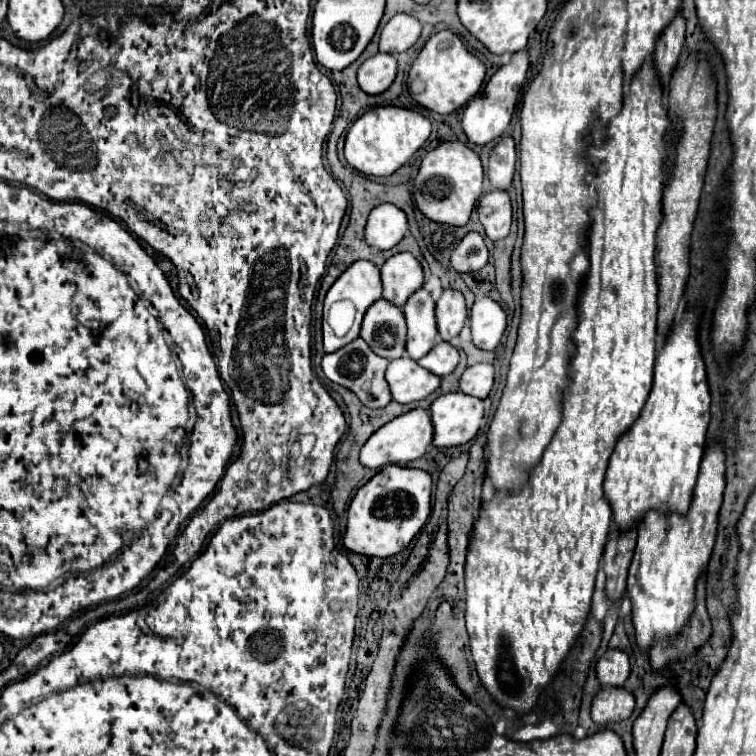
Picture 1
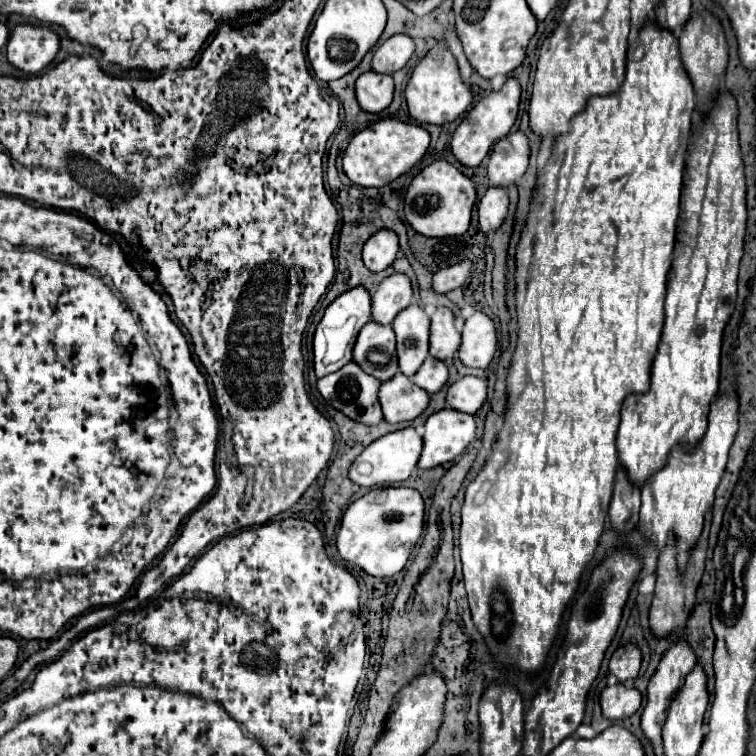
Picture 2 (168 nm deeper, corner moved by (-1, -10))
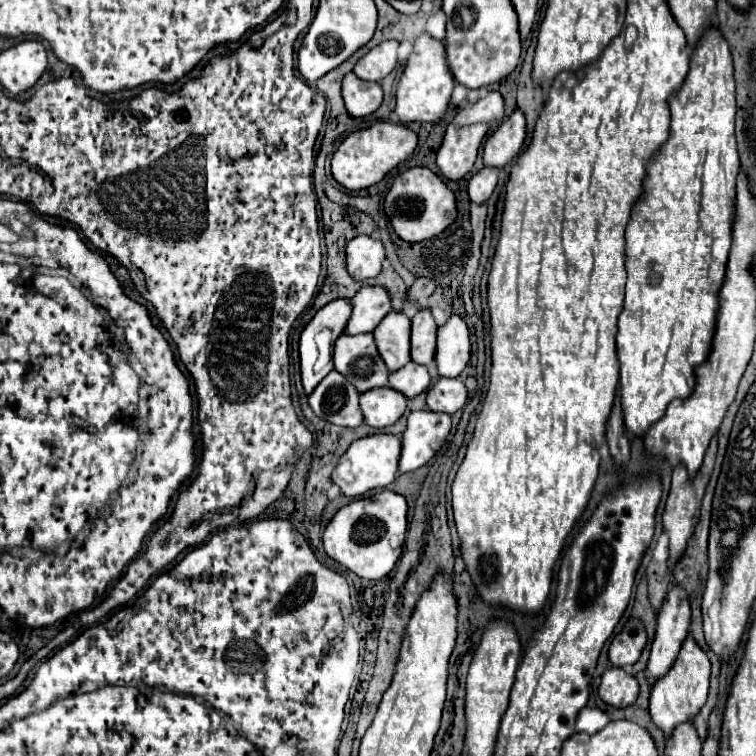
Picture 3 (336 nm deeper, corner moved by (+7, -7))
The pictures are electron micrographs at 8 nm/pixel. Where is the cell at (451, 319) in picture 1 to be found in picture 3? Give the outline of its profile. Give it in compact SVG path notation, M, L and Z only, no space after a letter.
M429 309L417 311L411 321L411 359L419 365L427 365L435 357L435 333L437 325Z

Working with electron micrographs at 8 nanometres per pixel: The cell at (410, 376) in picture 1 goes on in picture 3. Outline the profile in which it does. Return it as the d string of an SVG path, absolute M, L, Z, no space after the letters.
M383 387L371 393L361 393L359 405L363 413L363 423L375 429L383 429L393 425L405 413L407 399L401 393L395 393L395 389Z

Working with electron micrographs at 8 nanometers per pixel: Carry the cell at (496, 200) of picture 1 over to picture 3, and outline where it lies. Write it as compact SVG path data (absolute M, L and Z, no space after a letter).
M483 167L479 173L475 173L467 185L467 193L469 193L469 199L473 203L485 203L495 185L497 185L497 173L499 169L493 169L493 167Z

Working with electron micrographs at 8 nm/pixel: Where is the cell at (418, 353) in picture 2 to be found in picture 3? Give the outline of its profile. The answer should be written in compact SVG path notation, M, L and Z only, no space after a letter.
M393 311L373 331L377 351L391 373L411 361L411 357L409 357L411 327L409 325L411 325L411 321L405 313Z

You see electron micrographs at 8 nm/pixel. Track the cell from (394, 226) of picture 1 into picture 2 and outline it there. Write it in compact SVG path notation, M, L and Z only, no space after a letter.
M381 228L363 246L363 262L369 270L379 272L385 270L397 258L397 252L399 252L397 234L393 230Z

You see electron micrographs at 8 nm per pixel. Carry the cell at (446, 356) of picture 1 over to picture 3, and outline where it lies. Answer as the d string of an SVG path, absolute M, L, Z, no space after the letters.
M409 361L405 367L389 375L389 387L403 393L407 399L413 399L415 395L427 391L431 385L431 377L423 365L415 365Z

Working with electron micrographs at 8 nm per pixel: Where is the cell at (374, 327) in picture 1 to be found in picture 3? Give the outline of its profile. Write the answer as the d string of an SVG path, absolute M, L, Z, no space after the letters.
M371 333L339 337L333 349L333 365L359 393L387 387L389 371L375 349Z

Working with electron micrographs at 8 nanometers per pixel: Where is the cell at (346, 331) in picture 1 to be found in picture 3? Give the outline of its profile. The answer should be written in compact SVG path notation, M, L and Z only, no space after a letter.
M343 299L331 301L331 305L325 305L323 309L319 309L315 317L303 329L301 339L299 339L299 357L301 357L301 381L303 381L305 395L309 395L327 377L327 373L333 371L333 365L331 365L333 345L337 337L343 333L349 317L351 317L349 301L343 301Z

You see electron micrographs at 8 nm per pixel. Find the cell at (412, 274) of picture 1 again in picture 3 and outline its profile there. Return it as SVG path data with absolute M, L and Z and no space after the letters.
M361 287L351 299L353 313L347 321L345 335L373 333L381 319L391 311L389 293L383 287Z

